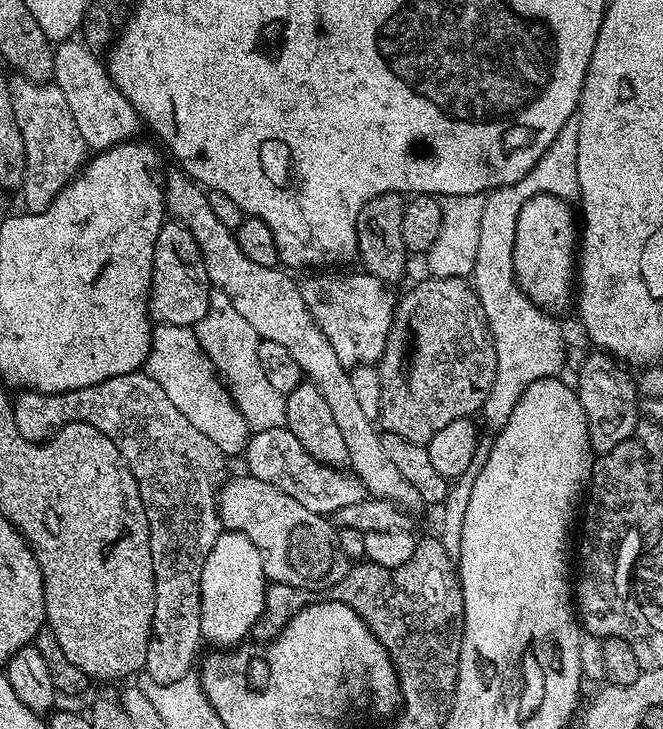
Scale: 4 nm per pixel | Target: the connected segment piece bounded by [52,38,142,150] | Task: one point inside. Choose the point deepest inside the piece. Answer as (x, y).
(105, 117)

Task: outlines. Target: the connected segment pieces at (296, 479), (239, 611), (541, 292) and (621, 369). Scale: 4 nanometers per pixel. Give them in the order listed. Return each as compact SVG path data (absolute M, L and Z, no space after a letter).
M286 426L252 432L248 437L248 446L242 453L242 460L248 463L247 475L270 486L278 486L282 494L290 494L294 502L302 502L306 510L314 510L319 516L328 516L342 510L342 506L351 506L366 496L364 483L359 476L318 462Z
M221 531L218 542L206 554L200 583L200 635L220 650L239 645L251 633L264 605L264 557L241 532Z
M550 194L530 198L518 214L518 230L514 234L516 282L537 307L551 314L573 307L574 285L578 280L578 220L573 205L571 208L566 201Z
M603 350L593 353L593 356L585 358L580 368L578 391L582 410L588 419L588 437L593 453L603 454L614 450L618 442L626 442L626 438L635 436L636 425L641 423L642 415L637 404L637 381L628 373L631 371Z

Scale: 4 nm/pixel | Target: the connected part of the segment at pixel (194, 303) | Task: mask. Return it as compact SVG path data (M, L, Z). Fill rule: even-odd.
M165 222L158 234L158 242L154 246L154 266L152 267L152 289L148 291L148 310L151 319L156 324L170 326L186 326L192 328L204 317L206 310L212 303L210 294L213 291L212 283L208 280L206 266L202 258L202 250L198 242L194 242L194 234L179 222Z

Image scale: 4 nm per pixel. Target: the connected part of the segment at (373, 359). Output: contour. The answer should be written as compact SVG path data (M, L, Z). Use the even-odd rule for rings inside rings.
M324 270L319 274L312 274L309 280L299 281L300 293L322 334L326 334L326 342L334 346L334 354L338 354L338 362L342 362L344 367L351 370L362 364L375 365L379 361L380 355L384 353L386 338L392 329L392 317L398 303L397 297L392 297L392 292L387 283L371 276L368 272L357 270Z

